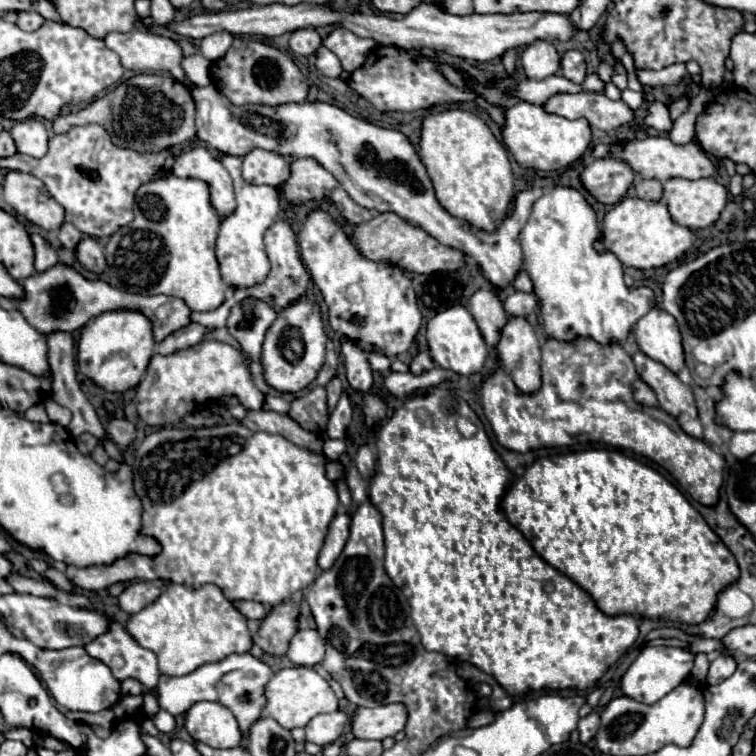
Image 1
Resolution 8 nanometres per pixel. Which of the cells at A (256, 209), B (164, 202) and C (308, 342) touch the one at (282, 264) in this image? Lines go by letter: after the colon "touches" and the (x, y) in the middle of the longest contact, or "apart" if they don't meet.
A: touches (268, 261)
B: touches (212, 310)
C: touches (291, 303)

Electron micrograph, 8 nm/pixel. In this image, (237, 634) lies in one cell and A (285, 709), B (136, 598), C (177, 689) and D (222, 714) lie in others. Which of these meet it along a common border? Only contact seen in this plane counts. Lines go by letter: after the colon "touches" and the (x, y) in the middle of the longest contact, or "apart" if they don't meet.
A: apart
B: touches (147, 605)
C: touches (205, 663)
D: apart

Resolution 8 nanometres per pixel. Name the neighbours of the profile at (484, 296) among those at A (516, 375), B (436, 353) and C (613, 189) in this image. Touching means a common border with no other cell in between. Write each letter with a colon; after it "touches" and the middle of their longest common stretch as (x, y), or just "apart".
A: touches (501, 333)
B: touches (478, 329)
C: apart

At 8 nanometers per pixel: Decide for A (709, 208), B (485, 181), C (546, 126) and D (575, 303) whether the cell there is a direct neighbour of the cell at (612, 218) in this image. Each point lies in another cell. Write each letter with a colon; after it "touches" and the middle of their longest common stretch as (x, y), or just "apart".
A: touches (672, 218)
B: apart
C: apart
D: touches (607, 251)

